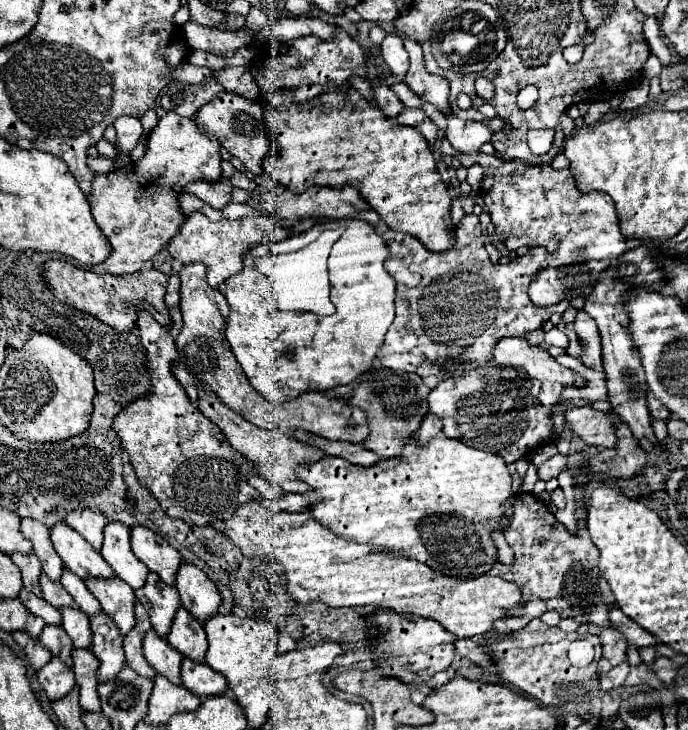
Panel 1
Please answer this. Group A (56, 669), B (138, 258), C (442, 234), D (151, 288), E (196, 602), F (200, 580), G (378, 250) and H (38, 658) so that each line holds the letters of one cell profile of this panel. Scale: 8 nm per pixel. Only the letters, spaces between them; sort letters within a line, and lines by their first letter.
A
B
C
D
E F
G
H

